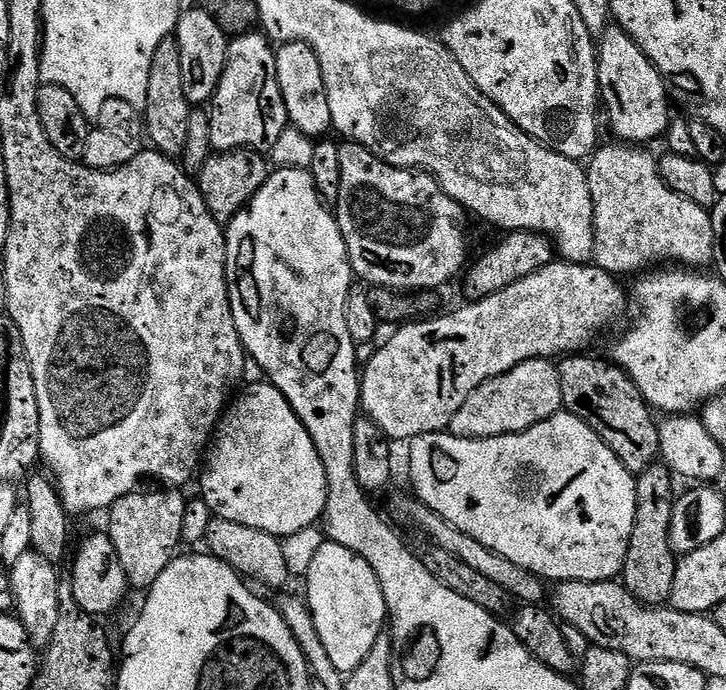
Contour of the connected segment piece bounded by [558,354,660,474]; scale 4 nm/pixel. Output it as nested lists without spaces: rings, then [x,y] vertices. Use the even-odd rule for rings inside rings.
[[[572,354],[559,361],[563,411],[582,418],[610,446],[628,472],[645,472],[657,463],[660,455],[660,430],[657,421],[652,421],[653,409],[642,398],[636,383],[617,364],[584,355],[588,354]]]

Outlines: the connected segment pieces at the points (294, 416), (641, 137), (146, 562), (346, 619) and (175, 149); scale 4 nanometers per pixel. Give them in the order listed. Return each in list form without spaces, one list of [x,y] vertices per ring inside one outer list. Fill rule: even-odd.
[[[271,382],[249,384],[229,403],[216,425],[199,480],[199,495],[206,506],[210,506],[213,517],[238,522],[238,526],[250,526],[281,538],[296,536],[306,531],[315,520],[317,523],[323,517],[328,493],[326,470],[306,426],[288,399]]]
[[[612,26],[599,37],[598,51],[596,54],[596,69],[598,70],[598,82],[600,83],[600,99],[602,108],[608,111],[608,120],[612,123],[612,132],[617,141],[628,146],[648,146],[651,140],[656,140],[668,131],[670,113],[668,104],[670,97],[664,86],[664,77],[660,71],[646,58],[646,54],[639,46],[628,37],[619,27]]]
[[[137,490],[131,492],[128,496],[121,498],[117,504],[113,504],[108,516],[108,528],[106,535],[114,542],[114,550],[118,554],[118,562],[122,562],[122,570],[126,574],[129,585],[133,589],[141,588],[147,590],[158,582],[158,574],[170,566],[170,562],[175,560],[178,555],[178,549],[182,544],[182,514],[186,514],[188,500],[183,496],[180,490],[164,490],[168,492],[143,492]]]
[[[324,542],[308,564],[306,603],[330,662],[345,674],[358,670],[374,642],[378,642],[378,634],[385,631],[388,620],[386,598],[374,570],[370,570],[368,563],[358,558],[354,550]]]
[[[169,38],[158,46],[154,62],[150,62],[150,90],[146,94],[146,106],[142,110],[144,124],[148,127],[151,147],[169,158],[183,157],[188,137],[188,119],[193,109],[188,103],[182,86],[182,58],[180,46]]]

